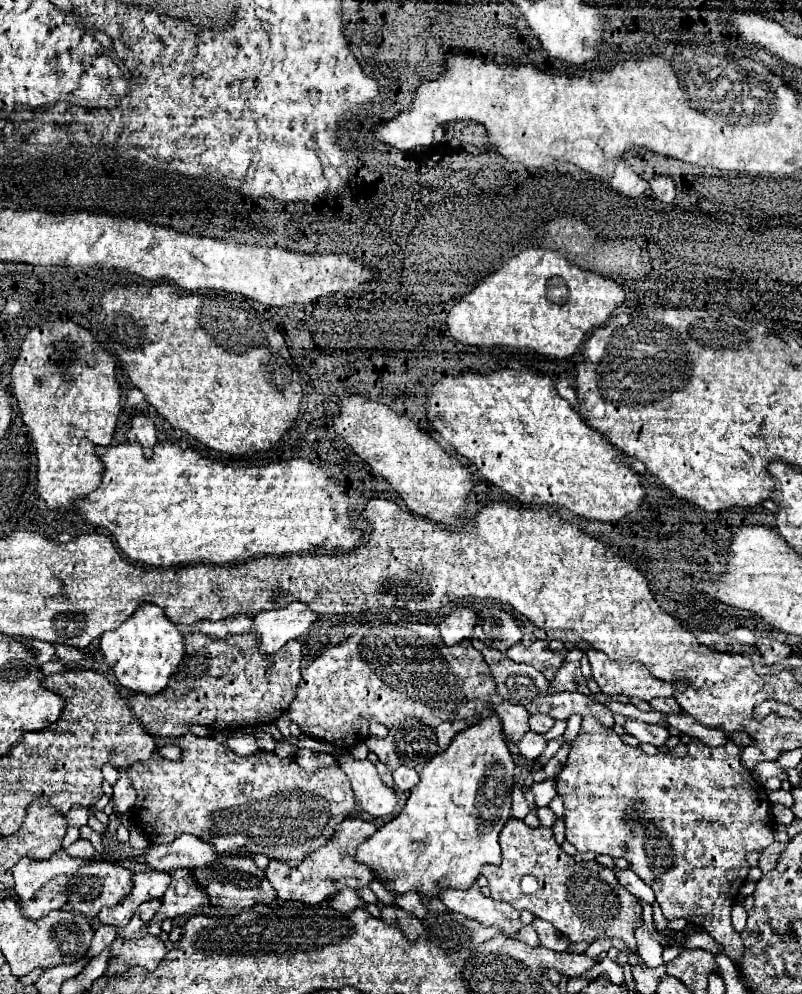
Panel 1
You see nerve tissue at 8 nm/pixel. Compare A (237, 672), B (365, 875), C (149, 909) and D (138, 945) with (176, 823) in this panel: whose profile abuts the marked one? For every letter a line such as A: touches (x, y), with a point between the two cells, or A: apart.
A: touches (181, 736)
B: touches (310, 851)
C: apart
D: apart

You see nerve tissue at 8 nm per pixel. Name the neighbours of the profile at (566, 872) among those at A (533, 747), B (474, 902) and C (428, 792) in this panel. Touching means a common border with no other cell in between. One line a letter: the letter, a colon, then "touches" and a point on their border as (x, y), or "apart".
A: apart
B: touches (505, 902)
C: touches (500, 848)

